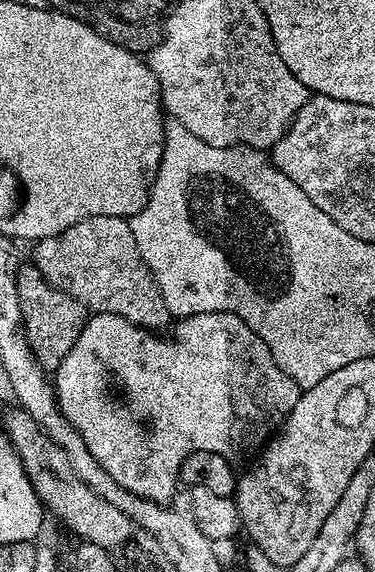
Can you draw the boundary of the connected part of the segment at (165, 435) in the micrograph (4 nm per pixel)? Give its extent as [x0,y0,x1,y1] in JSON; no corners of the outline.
[52,310,300,498]

